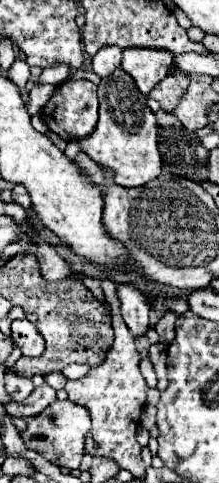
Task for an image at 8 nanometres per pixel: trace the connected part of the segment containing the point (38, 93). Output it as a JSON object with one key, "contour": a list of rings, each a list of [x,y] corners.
{"contour":[[[35,85],[29,93],[29,103],[27,103],[27,111],[31,115],[37,115],[41,107],[45,107],[45,103],[49,101],[49,95],[53,95],[53,85]]]}

